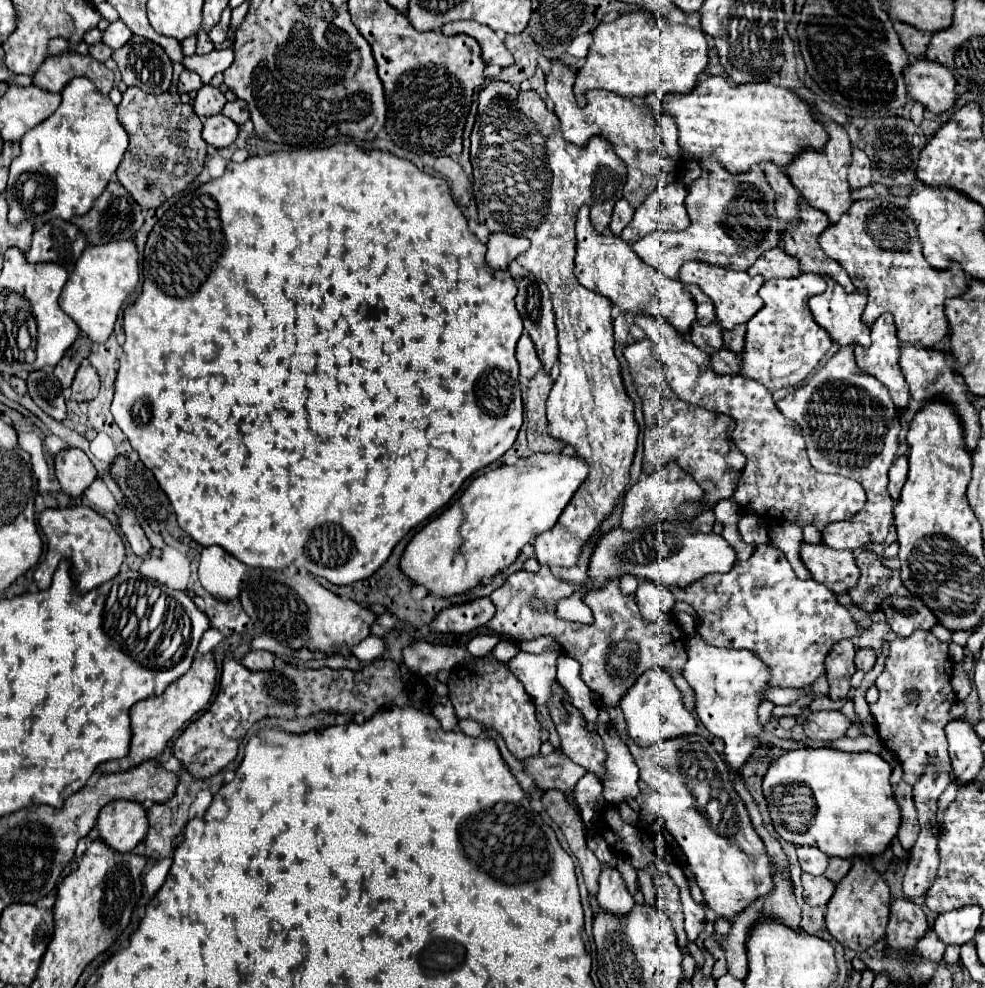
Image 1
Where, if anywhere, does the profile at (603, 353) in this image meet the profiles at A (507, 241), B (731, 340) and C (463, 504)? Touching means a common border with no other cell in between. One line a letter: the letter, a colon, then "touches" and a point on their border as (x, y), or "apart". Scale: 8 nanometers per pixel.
A: touches (515, 235)
B: apart
C: touches (570, 499)

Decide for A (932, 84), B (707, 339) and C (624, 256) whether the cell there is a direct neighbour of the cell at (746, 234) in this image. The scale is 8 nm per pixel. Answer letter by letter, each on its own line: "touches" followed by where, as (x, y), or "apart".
A: apart
B: apart
C: touches (650, 265)

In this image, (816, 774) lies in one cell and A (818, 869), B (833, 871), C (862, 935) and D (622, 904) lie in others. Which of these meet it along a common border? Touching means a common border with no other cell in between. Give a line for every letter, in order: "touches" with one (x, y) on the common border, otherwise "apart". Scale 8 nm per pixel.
A: touches (816, 848)
B: touches (840, 857)
C: touches (858, 856)
D: apart

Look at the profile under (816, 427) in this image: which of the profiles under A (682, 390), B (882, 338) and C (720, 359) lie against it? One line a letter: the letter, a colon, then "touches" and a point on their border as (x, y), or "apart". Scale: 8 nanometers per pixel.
A: touches (823, 472)
B: touches (876, 380)
C: apart

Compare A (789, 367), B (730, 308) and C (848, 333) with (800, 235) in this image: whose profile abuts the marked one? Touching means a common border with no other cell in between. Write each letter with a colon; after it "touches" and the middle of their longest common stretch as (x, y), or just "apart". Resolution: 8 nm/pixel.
A: touches (813, 272)
B: apart
C: touches (842, 287)

